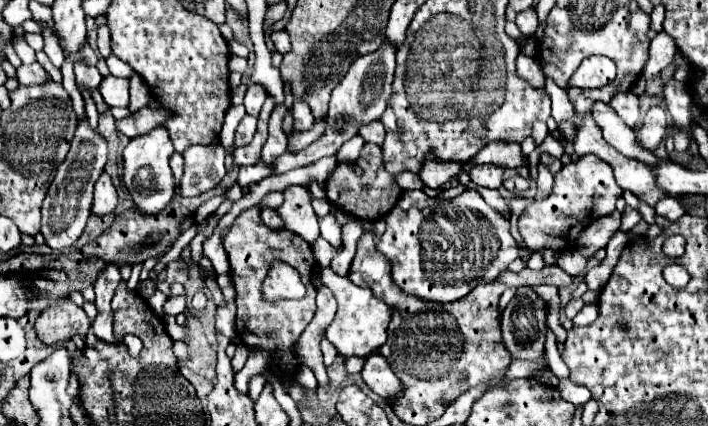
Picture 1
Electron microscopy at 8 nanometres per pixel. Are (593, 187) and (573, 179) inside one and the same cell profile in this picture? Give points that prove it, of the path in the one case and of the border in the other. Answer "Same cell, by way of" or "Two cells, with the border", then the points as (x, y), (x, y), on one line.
Same cell, by way of (579, 192)

